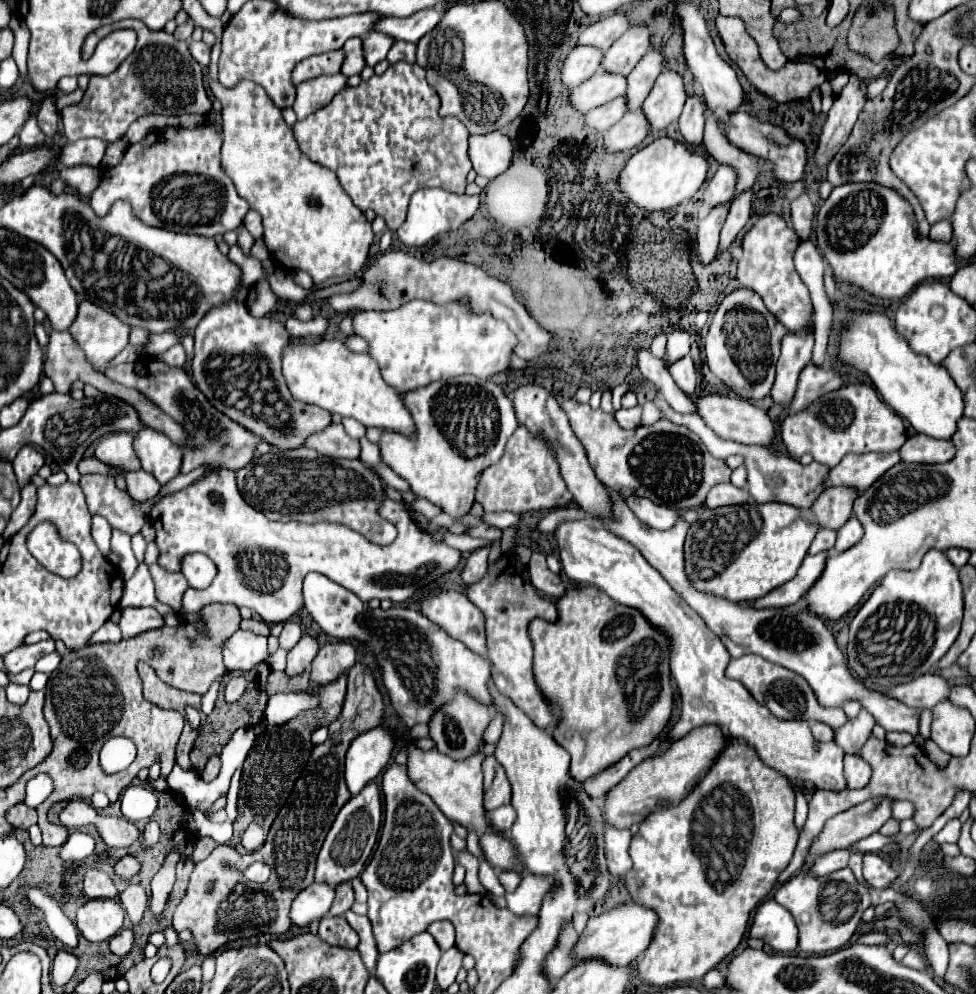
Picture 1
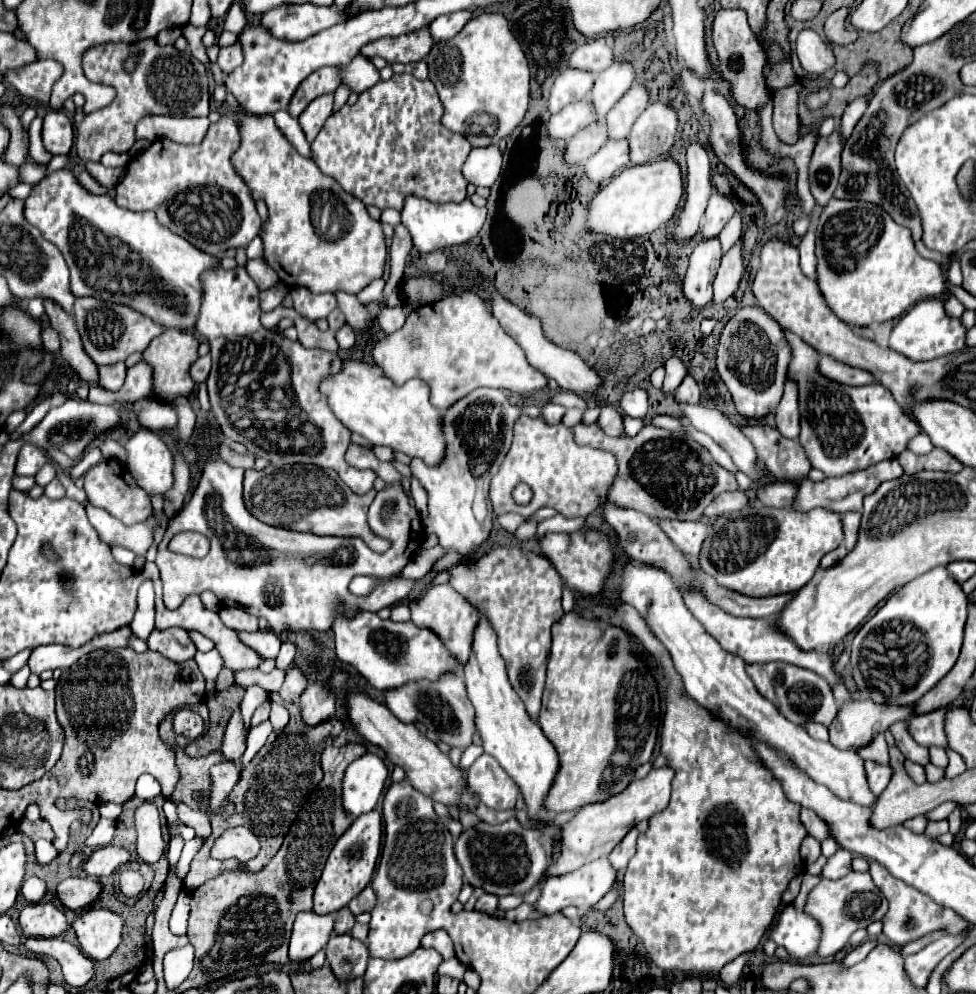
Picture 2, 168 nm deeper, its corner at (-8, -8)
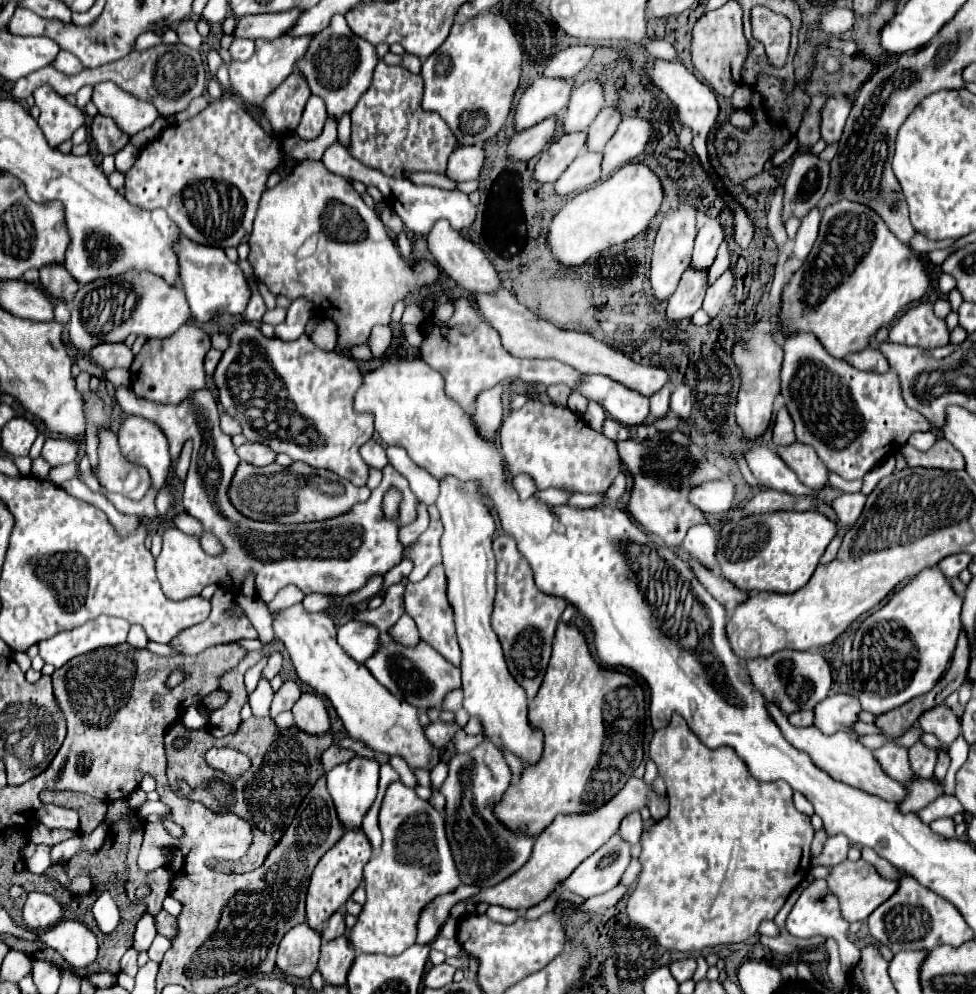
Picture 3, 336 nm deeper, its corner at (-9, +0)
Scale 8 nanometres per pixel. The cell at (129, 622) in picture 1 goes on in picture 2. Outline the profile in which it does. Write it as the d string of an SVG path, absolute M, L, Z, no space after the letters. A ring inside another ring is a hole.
M168 628L164 632L154 630L146 642L150 650L174 662L186 662L194 658L196 654L196 644L190 640L188 632L182 628Z

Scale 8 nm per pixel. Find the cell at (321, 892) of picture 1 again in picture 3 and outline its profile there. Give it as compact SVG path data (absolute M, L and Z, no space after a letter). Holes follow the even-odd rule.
M307 922L297 924L283 936L283 942L279 944L277 968L291 976L309 978L317 968L319 946L321 932L313 930Z

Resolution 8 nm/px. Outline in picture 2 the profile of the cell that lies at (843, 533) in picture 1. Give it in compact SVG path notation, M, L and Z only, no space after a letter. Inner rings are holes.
M846 512L842 514L842 530L844 530L844 546L848 550L854 548L856 538L858 538L858 528L860 528L860 512Z

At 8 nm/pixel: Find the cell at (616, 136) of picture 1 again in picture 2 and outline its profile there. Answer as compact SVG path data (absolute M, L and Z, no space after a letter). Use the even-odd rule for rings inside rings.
M610 140L584 164L584 172L588 180L600 184L610 180L616 172L620 172L626 166L628 166L628 140Z

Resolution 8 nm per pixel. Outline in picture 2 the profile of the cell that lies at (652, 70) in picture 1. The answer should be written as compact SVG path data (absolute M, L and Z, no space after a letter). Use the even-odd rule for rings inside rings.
M634 84L606 114L606 126L608 126L608 138L620 140L626 138L634 120L640 116L640 112L650 104L648 90L644 84Z

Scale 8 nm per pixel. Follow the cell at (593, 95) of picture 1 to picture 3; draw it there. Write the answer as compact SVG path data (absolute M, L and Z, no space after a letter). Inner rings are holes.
M551 116L527 130L515 134L509 142L507 154L517 160L529 160L529 158L541 154L549 146L549 142L555 136L555 130L557 130L557 116Z

